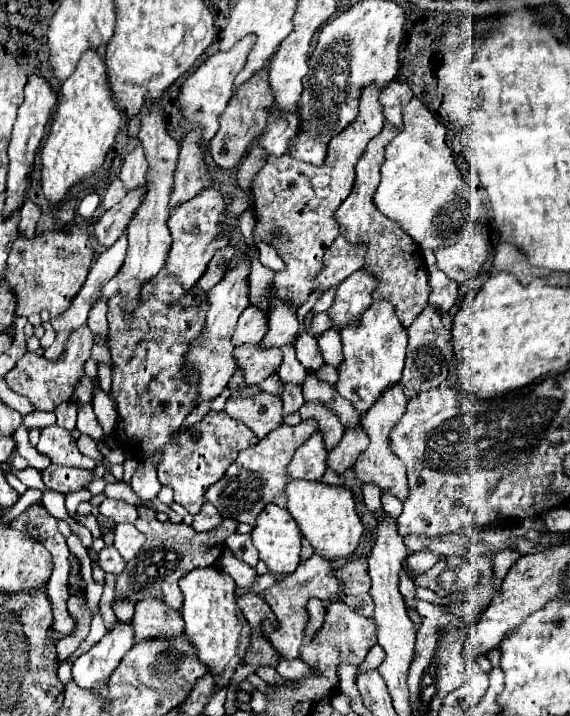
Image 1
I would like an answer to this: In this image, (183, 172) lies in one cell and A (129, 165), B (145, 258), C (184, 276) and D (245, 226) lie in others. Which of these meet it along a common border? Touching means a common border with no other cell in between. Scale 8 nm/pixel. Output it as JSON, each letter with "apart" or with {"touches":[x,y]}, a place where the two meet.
{"A":"apart","B":{"touches":[172,179]},"C":{"touches":[190,199]},"D":"apart"}

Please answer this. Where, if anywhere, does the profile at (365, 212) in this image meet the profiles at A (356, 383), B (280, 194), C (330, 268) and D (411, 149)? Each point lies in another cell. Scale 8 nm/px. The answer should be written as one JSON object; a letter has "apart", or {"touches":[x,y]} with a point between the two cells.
{"A":{"touches":[393,310]},"B":{"touches":[354,181]},"C":{"touches":[355,246]},"D":{"touches":[376,190]}}

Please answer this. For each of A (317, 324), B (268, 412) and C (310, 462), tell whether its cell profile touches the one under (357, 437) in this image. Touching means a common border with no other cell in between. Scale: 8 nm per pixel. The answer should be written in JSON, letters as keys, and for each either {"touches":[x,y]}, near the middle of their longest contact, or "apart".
{"A":"apart","B":"apart","C":{"touches":[327,459]}}

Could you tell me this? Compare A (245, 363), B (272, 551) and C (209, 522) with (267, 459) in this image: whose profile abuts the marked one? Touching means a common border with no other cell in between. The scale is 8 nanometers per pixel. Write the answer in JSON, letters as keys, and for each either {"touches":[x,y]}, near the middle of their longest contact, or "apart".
{"A":"apart","B":{"touches":[264,508]},"C":{"touches":[215,507]}}

